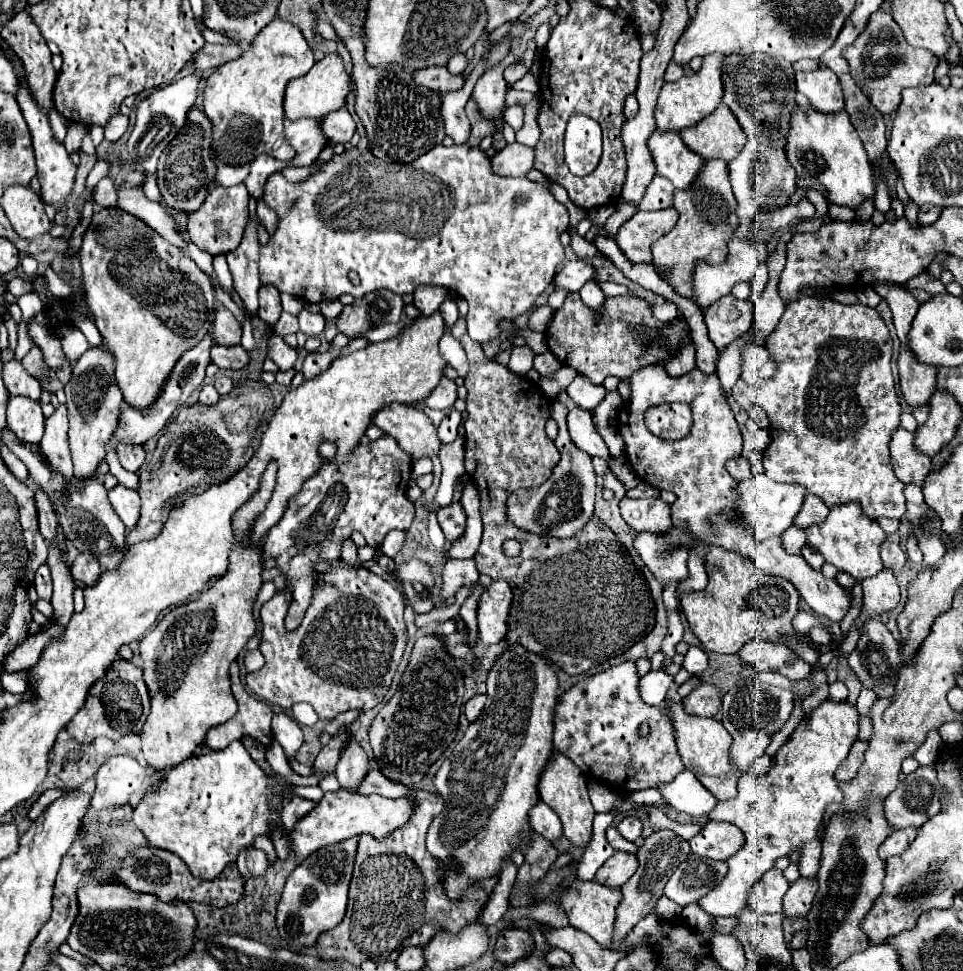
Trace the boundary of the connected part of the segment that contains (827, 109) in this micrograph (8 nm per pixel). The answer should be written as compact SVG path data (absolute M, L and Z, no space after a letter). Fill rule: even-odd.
M817 69L809 73L797 73L795 75L797 91L803 93L811 107L819 113L839 113L845 107L845 99L841 93L839 79L829 69Z

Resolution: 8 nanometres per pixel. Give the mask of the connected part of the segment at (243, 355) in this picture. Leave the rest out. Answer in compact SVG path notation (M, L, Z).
M241 345L235 347L219 347L211 349L211 363L219 369L241 369L249 363L249 355Z

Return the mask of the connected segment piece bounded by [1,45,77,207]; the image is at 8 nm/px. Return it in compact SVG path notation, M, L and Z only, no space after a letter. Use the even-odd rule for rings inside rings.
M5 45L1 49L3 49L3 55L13 63L13 67L17 69L17 75L19 75L19 91L15 93L15 97L17 97L17 103L19 103L23 115L25 115L25 121L27 121L31 137L33 137L33 149L35 149L35 157L37 157L37 177L39 177L39 183L41 183L41 197L43 197L43 201L51 201L51 203L55 203L55 207L59 207L73 189L73 179L75 179L77 167L69 159L69 153L65 151L63 143L55 139L47 115L43 115L43 111L39 111L39 103L35 103L35 99L31 99L31 91L25 85L23 67L21 67L19 57Z

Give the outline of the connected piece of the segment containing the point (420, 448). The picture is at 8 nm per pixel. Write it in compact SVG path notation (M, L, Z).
M391 403L371 419L381 431L397 439L399 447L407 451L413 461L419 457L437 457L439 453L439 437L437 429L423 413L421 407L407 407L405 403Z

